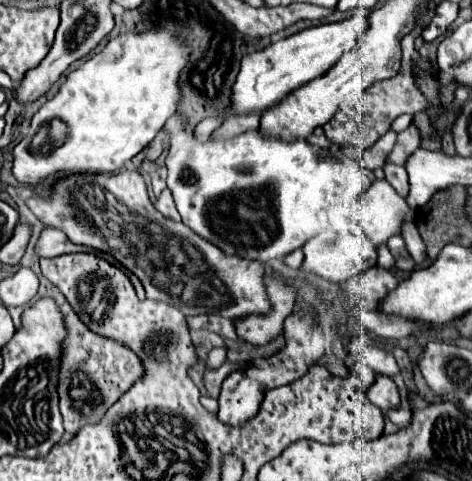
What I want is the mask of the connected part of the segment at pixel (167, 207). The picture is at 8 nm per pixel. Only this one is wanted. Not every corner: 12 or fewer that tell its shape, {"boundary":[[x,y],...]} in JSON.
{"boundary":[[168,188],[156,200],[156,210],[180,222]]}

